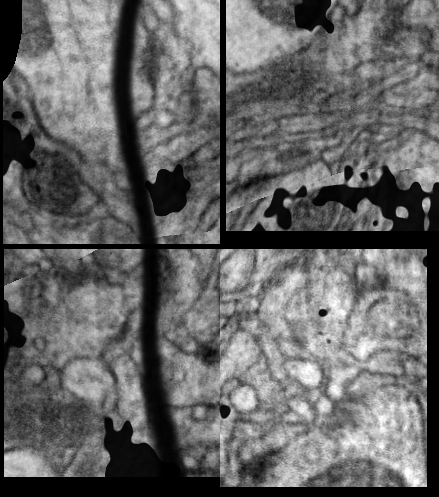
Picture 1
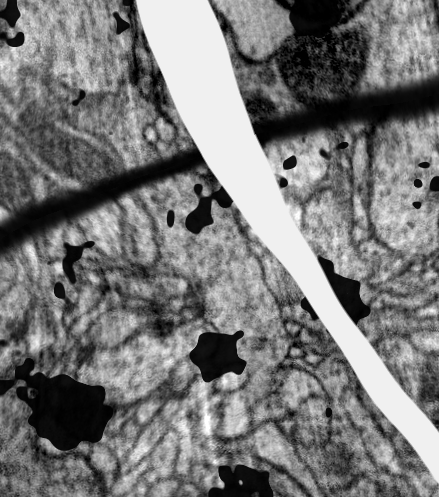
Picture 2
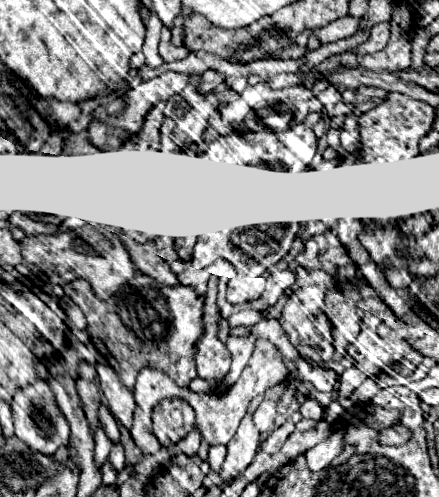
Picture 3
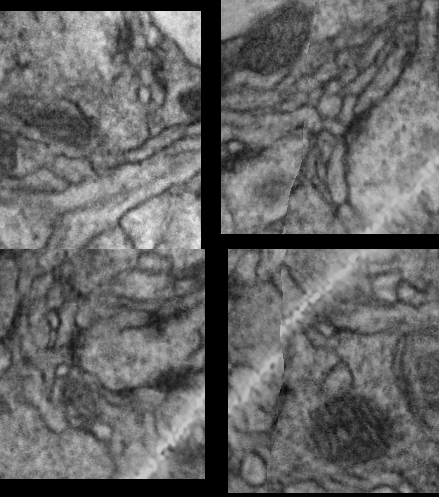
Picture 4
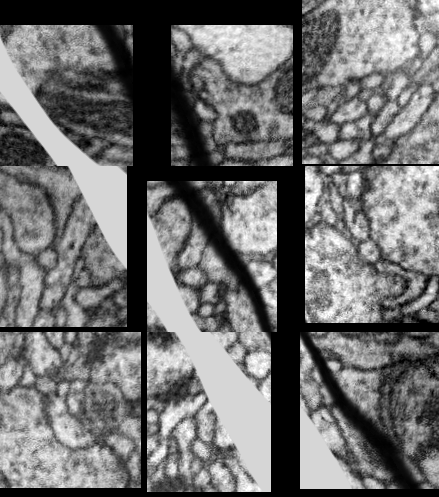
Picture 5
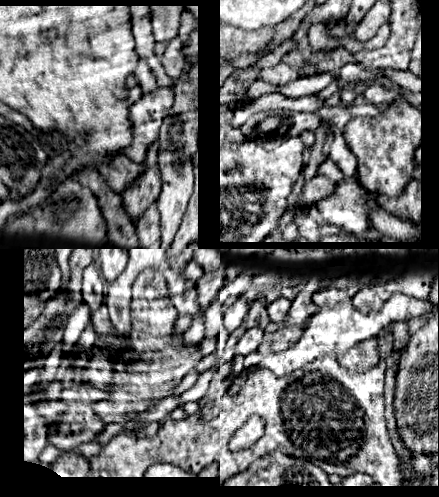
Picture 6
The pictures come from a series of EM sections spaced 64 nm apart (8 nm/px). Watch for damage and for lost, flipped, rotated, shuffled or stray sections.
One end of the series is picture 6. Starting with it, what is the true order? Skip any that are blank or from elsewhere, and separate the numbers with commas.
6, 3, 1, 4, 5, 2

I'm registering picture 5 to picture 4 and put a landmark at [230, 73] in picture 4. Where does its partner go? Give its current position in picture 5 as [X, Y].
[260, 116]

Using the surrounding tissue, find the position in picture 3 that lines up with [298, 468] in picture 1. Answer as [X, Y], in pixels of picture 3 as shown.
[308, 472]

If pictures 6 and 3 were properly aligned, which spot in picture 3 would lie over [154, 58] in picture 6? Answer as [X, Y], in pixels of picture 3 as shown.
[161, 46]

